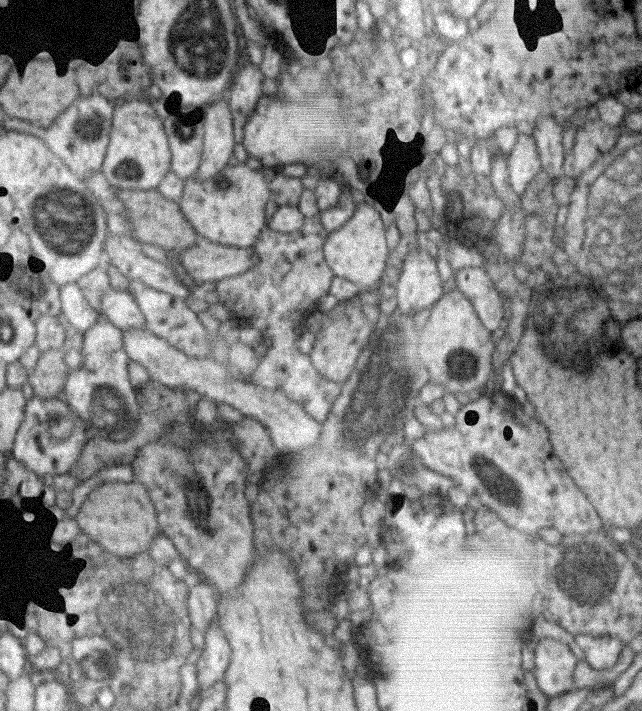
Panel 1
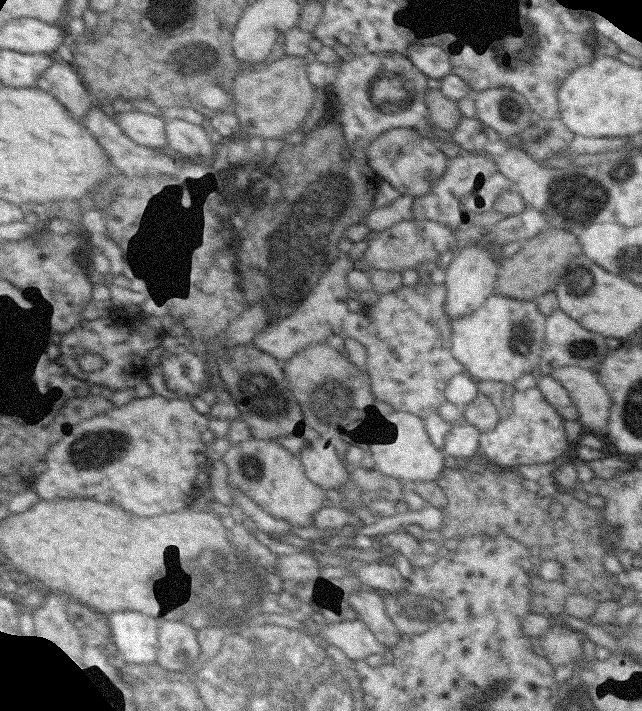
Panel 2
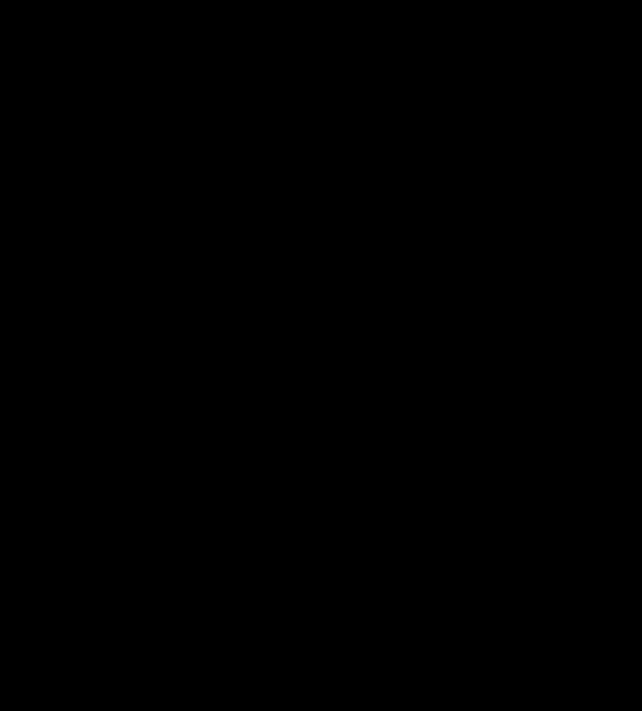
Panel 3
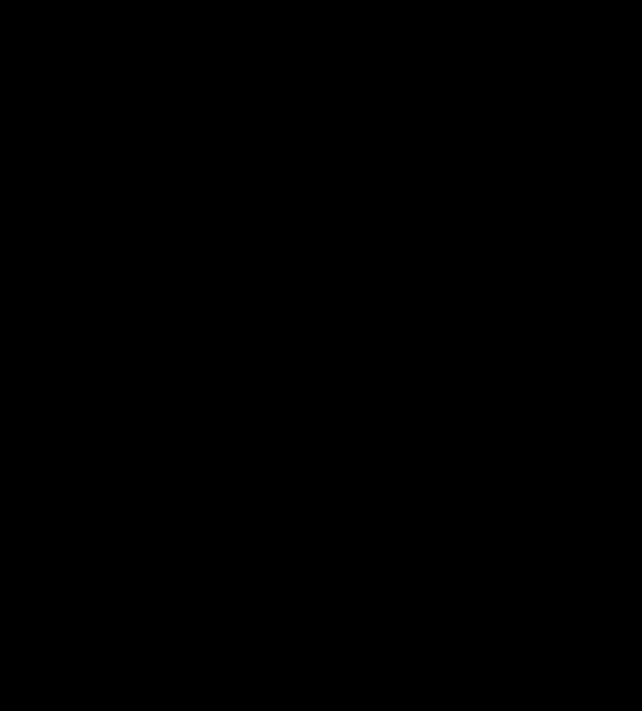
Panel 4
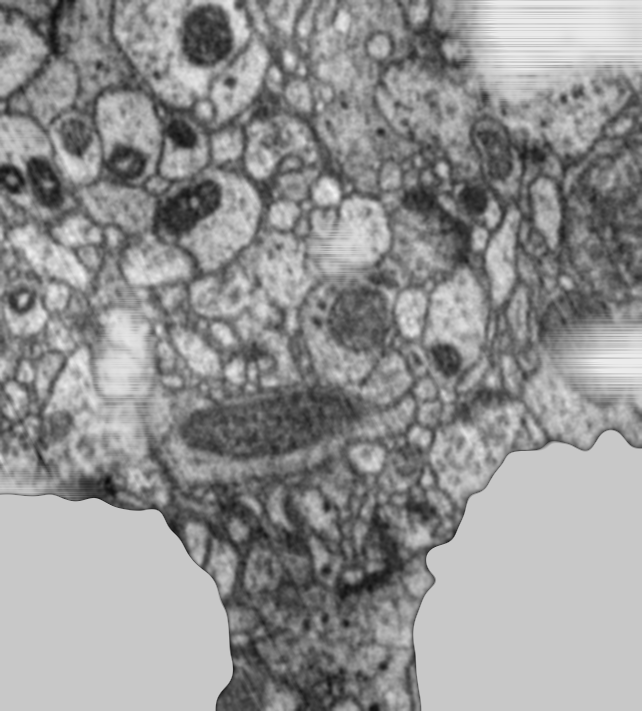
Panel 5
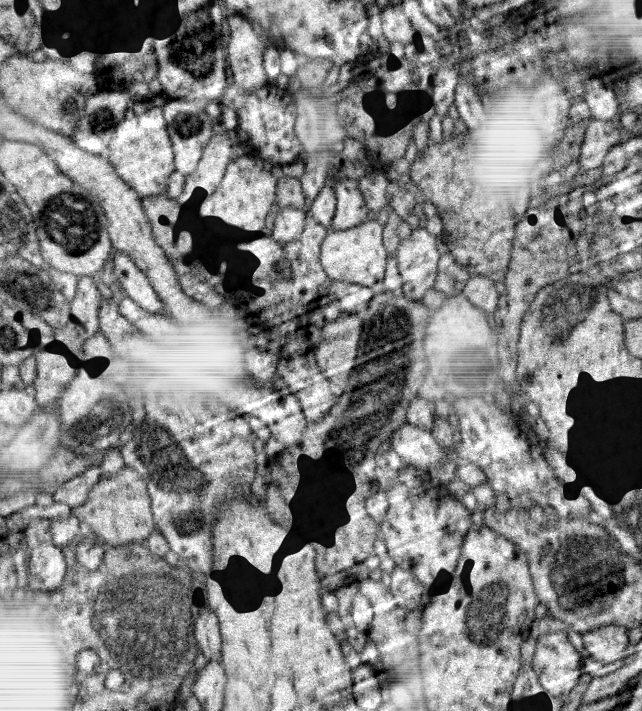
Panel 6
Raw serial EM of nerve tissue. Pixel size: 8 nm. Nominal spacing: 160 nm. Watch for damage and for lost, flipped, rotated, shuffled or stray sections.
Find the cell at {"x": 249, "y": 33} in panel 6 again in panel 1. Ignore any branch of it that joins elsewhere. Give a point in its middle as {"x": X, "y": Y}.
{"x": 248, "y": 87}

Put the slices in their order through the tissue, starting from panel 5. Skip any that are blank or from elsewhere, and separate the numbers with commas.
5, 2, 1, 6

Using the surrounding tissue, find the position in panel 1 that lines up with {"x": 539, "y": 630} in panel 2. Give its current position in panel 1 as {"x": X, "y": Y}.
{"x": 451, "y": 30}

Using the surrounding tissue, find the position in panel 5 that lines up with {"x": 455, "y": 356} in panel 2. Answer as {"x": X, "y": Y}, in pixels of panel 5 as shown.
{"x": 255, "y": 239}

